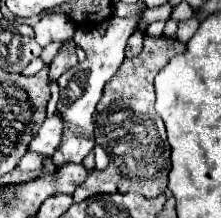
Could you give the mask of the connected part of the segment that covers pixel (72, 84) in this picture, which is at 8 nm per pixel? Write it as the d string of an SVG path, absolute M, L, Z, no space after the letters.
M114 16L108 22L106 34L102 38L100 38L98 30L80 30L80 28L76 30L74 42L76 42L76 46L80 46L86 52L86 60L76 64L74 68L70 68L68 72L64 72L58 78L58 86L60 86L58 112L62 112L62 108L66 108L66 116L64 116L66 126L64 126L64 140L62 140L60 148L52 154L52 160L56 166L66 164L66 162L82 162L96 146L92 114L102 96L104 84L116 74L116 68L120 68L120 64L124 60L124 48L126 48L130 34L136 30L136 20L138 20L138 16L134 16L134 18L116 18Z

